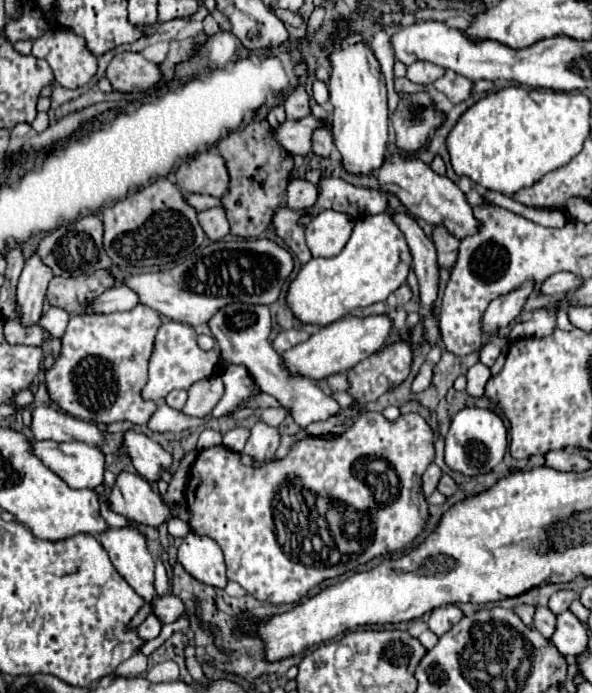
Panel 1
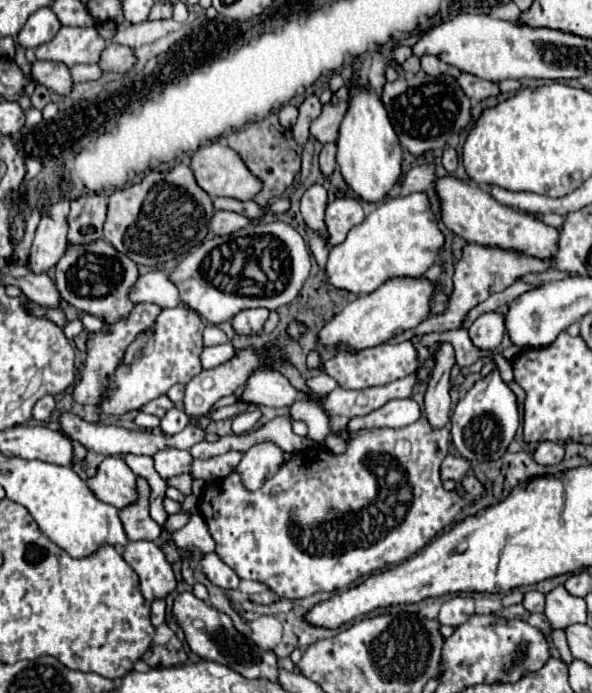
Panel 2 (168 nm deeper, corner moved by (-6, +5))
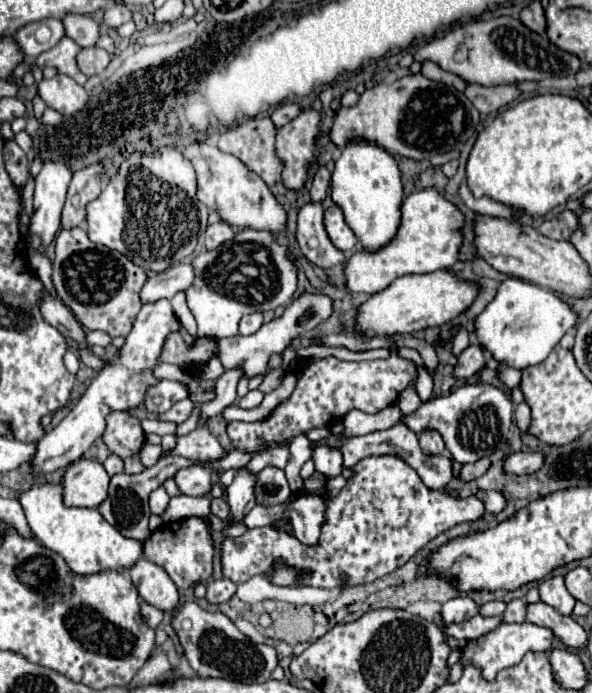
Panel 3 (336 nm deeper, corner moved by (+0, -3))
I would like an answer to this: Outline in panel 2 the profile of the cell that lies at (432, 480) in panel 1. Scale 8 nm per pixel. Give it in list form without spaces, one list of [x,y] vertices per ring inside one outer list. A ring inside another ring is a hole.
[[[446,455],[446,459],[442,461],[442,467],[440,467],[440,477],[442,477],[442,481],[454,479],[458,483],[468,471],[470,471],[470,463],[468,461],[452,457],[452,455]]]

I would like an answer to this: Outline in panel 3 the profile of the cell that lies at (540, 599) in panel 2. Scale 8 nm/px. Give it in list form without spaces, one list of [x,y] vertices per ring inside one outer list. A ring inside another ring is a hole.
[[[514,599],[506,605],[506,611],[502,613],[504,623],[522,623],[526,617],[526,603],[522,599]]]

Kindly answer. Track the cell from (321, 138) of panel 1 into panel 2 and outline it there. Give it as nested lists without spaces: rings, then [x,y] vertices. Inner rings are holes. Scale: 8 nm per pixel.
[[[326,143],[320,151],[320,169],[324,175],[332,175],[336,165],[336,143]]]

